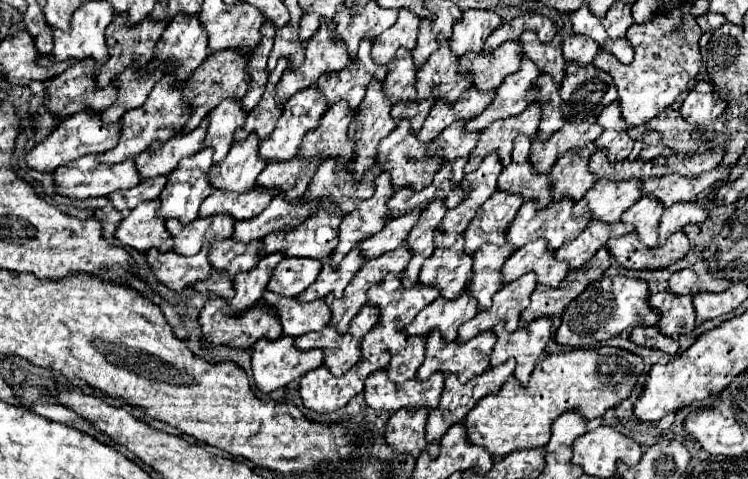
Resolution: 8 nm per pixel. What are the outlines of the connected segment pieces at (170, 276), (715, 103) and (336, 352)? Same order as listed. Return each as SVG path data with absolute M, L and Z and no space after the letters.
M203 246L201 252L195 256L183 256L173 250L169 252L159 252L159 250L149 250L147 252L147 262L153 270L153 274L171 290L181 290L197 280L207 278L213 268L209 262L209 248Z
M697 82L681 104L679 114L695 126L705 126L713 118L723 114L725 108L727 102L715 98L715 86L711 82Z
M365 304L357 318L351 322L347 334L339 334L335 326L325 326L319 332L307 334L307 350L321 348L325 352L323 364L335 374L345 374L361 358L361 342L365 334L377 324L379 310L373 304Z

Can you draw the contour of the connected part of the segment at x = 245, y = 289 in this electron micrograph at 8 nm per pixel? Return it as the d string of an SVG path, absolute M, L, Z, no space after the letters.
M273 252L273 254L265 256L259 262L259 266L255 266L253 270L241 272L235 276L235 298L229 302L235 312L243 312L243 310L251 308L263 296L269 276L271 276L271 270L283 258L285 258L283 252Z

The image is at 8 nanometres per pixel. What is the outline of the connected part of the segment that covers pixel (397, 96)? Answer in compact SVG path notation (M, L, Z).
M399 48L399 52L389 62L387 74L387 94L391 94L391 102L407 102L417 98L417 68L413 62L411 50Z

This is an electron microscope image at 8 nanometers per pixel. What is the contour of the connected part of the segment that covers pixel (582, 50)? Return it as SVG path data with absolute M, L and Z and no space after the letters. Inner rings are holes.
M571 34L563 40L565 60L577 60L577 62L591 64L597 52L599 52L599 44L591 38L581 36L581 34Z

